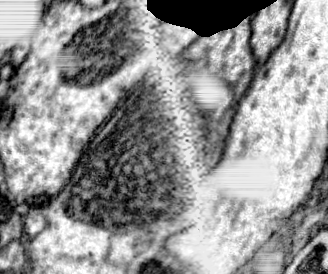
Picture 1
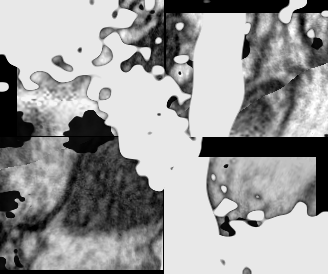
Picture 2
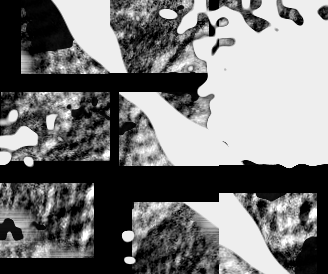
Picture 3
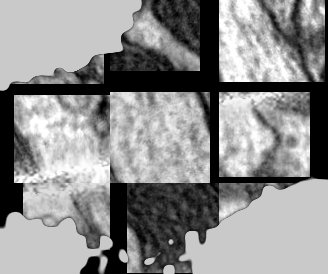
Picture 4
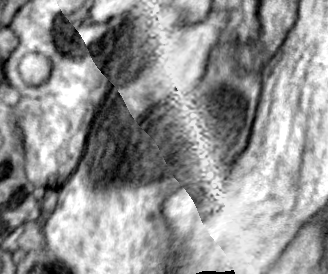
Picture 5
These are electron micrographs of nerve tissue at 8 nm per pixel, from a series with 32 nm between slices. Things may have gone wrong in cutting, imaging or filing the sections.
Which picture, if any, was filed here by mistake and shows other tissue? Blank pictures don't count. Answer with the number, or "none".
3

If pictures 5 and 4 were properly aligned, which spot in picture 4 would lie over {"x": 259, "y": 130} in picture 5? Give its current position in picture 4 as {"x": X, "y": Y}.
{"x": 200, "y": 118}

